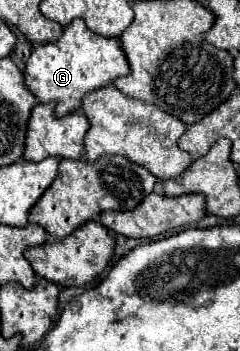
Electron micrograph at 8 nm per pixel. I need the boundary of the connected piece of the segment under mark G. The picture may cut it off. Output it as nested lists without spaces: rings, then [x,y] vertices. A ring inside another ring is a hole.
[[[76,18],[62,28],[62,36],[56,42],[36,46],[26,60],[24,86],[38,98],[40,104],[56,102],[54,114],[64,116],[80,108],[80,100],[86,92],[112,84],[116,76],[128,74],[128,62],[120,52],[116,38],[96,36],[88,32],[84,20]]]

